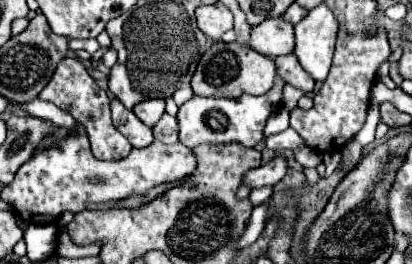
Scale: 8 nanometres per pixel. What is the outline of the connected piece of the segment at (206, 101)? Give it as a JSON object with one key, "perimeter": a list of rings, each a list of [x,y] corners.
{"perimeter":[[[276,78],[270,92],[262,96],[242,96],[238,100],[228,98],[206,98],[192,96],[178,108],[178,124],[180,124],[180,142],[188,148],[196,148],[200,144],[230,144],[238,142],[242,146],[254,148],[264,138],[264,126],[268,116],[280,106],[284,80]]]}

